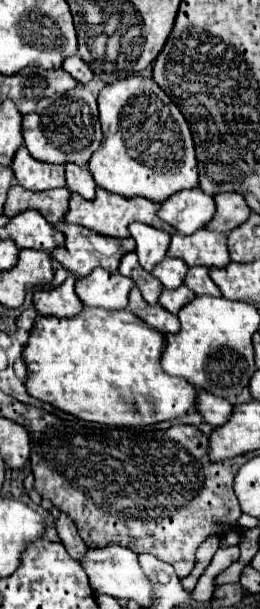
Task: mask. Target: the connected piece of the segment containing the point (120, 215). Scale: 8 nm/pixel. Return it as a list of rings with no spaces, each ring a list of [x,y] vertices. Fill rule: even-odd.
[[[97,187],[97,195],[95,199],[87,201],[83,199],[81,195],[77,193],[71,193],[71,199],[69,199],[69,211],[65,213],[63,221],[67,223],[77,223],[77,225],[83,225],[83,227],[89,227],[91,231],[97,231],[101,235],[109,235],[109,237],[129,237],[129,229],[127,225],[133,223],[133,221],[141,221],[141,223],[147,223],[147,225],[153,225],[157,229],[165,229],[169,233],[173,233],[173,229],[161,221],[157,217],[157,203],[145,199],[145,197],[121,197],[121,195],[115,195],[115,193],[109,193],[101,187]]]

